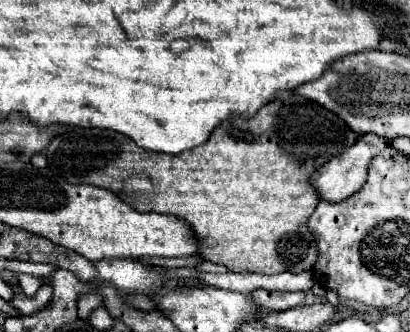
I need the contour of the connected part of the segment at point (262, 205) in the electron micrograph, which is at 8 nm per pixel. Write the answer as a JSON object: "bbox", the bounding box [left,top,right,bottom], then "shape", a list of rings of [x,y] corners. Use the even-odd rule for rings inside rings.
{"bbox":[46,95,358,275],"shape":[[[286,95],[270,101],[270,105],[262,107],[254,117],[230,117],[230,121],[222,121],[204,145],[178,155],[146,151],[126,135],[114,131],[70,127],[52,139],[46,149],[46,159],[52,169],[56,169],[56,175],[72,185],[104,187],[134,211],[170,213],[188,221],[192,235],[198,241],[198,253],[206,261],[220,263],[234,273],[274,275],[284,271],[302,273],[314,267],[318,247],[306,221],[318,205],[318,195],[310,185],[310,175],[318,165],[354,145],[354,141],[358,141],[358,133],[354,133],[338,115],[300,95]]]}

